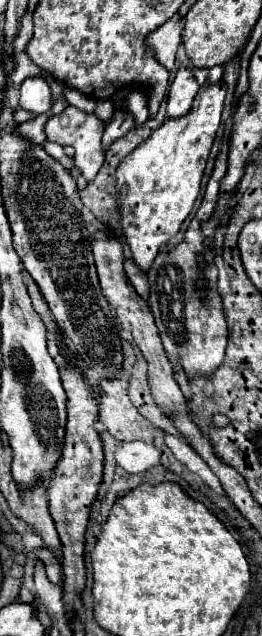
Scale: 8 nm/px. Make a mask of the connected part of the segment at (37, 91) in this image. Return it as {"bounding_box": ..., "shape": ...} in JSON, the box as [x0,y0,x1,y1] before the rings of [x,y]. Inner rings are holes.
{"bounding_box":[20,77,52,115],"shape":[[[28,77],[20,85],[20,107],[34,115],[50,113],[52,93],[50,93],[50,85],[44,77]]]}

